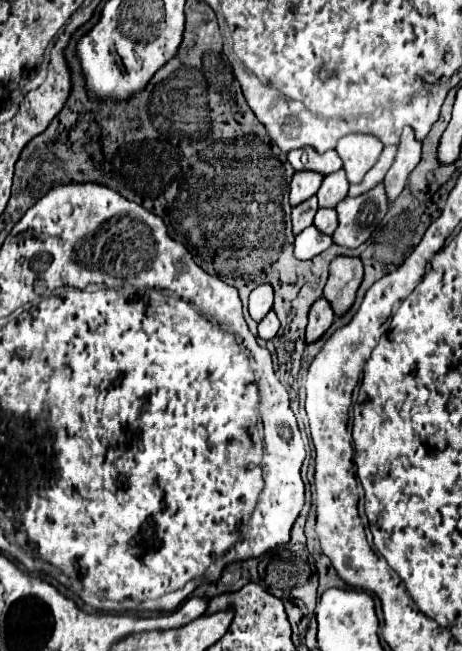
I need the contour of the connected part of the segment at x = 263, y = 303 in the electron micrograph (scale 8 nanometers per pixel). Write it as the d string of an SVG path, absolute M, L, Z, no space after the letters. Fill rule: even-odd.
M261 284L249 296L249 314L255 322L261 322L273 306L273 286Z

